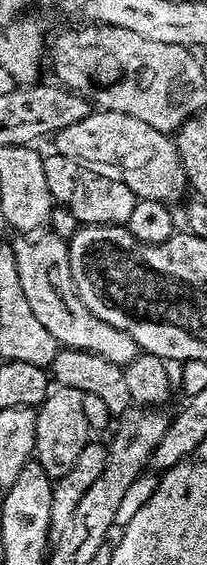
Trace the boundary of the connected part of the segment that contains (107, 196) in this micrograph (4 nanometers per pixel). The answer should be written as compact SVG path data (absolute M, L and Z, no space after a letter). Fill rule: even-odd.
M46 155L43 159L43 175L47 178L47 190L51 190L54 205L70 212L81 226L128 225L131 210L135 210L139 199L123 181L95 174L95 170L87 170L72 156Z

